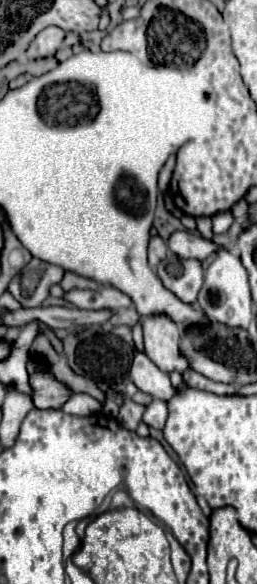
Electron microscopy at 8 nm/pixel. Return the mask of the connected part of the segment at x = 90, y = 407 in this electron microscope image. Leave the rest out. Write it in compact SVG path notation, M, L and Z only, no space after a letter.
M73 394L69 402L65 404L65 412L73 416L91 416L91 414L101 412L101 408L103 404L89 394Z

